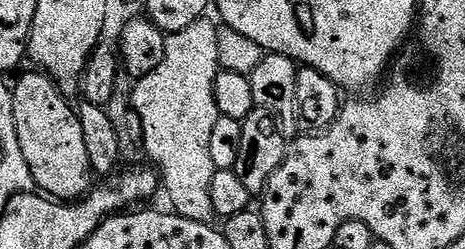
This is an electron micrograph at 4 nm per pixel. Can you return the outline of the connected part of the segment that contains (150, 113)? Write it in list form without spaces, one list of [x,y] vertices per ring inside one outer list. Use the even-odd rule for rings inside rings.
[[[210,16],[200,17],[197,23],[189,23],[185,31],[170,34],[165,40],[165,59],[157,63],[149,75],[138,78],[134,82],[132,103],[141,115],[143,128],[143,148],[146,156],[151,157],[161,178],[161,189],[171,200],[170,208],[185,219],[193,219],[197,223],[212,224],[216,220],[213,207],[213,175],[217,170],[213,167],[213,159],[209,156],[209,143],[213,139],[213,126],[220,117],[217,111],[217,99],[213,99],[213,83],[221,72],[217,59],[217,25],[210,21]]]

